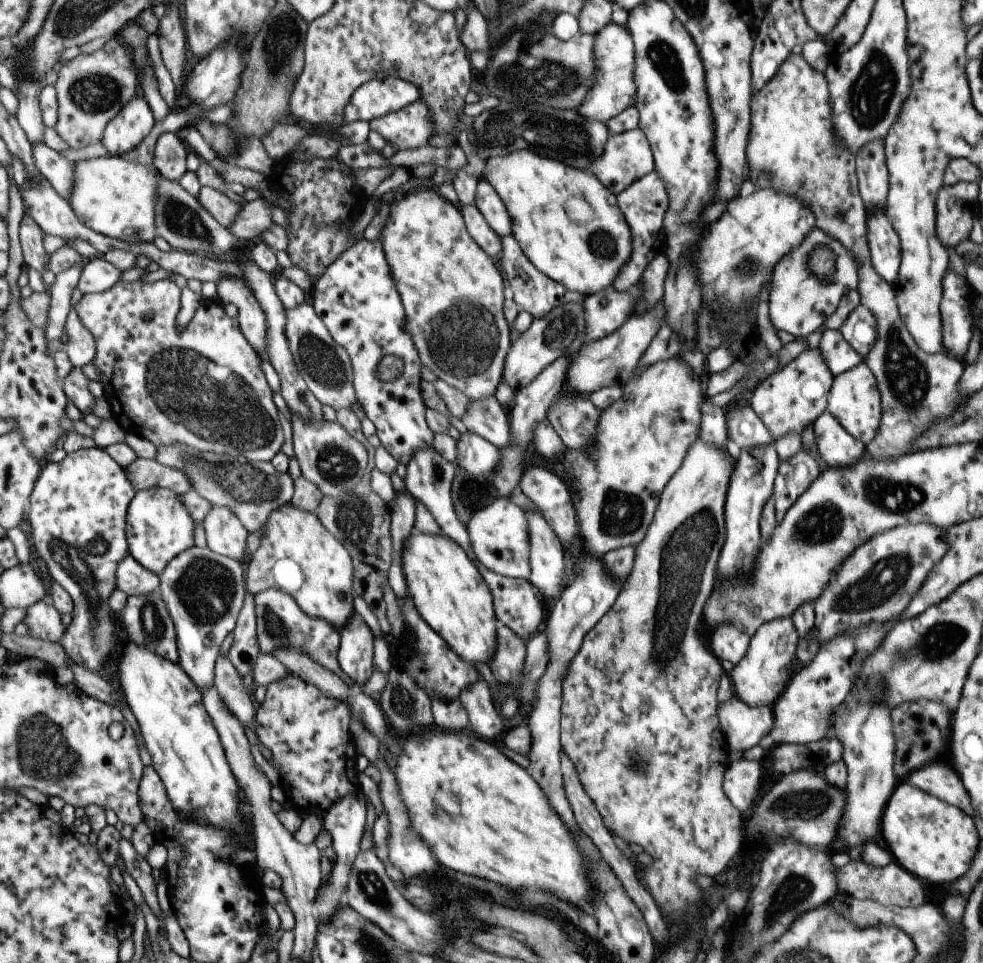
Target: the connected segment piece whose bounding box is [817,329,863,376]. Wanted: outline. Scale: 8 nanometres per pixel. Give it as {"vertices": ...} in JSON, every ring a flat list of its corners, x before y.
{"vertices":[[824,329,817,344,825,366,833,376,857,366,863,359,849,346,835,329]]}

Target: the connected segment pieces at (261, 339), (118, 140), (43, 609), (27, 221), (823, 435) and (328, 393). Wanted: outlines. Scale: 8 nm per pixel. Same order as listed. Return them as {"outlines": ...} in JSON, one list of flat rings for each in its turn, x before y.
{"outlines":[[[223,275,215,285,219,302,236,306,238,327,249,346,266,358,264,314,250,288,240,278,231,275]],[[141,93,135,94,107,122,100,142,112,156,119,156,135,148,149,134,153,123,147,102]],[[43,598,24,609,24,617,20,620,27,627,27,635,41,641,57,643,66,627,61,623,60,614,55,610,49,599]],[[25,213,18,226,18,239,24,265,42,273,47,269,48,256,42,245,42,230,40,226]],[[826,410,812,422,812,430,818,453,829,468,849,466,864,454,865,445,853,438]],[[305,301,292,309,285,309,284,335,291,353,293,364,307,385,309,392,321,404,331,406,334,411,346,409,356,402,352,387,352,368,345,349,342,349,332,338,313,307]]]}

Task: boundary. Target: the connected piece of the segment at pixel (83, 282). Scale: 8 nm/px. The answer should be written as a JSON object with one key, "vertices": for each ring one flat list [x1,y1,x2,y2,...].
{"vertices":[[94,256,84,260,76,288,82,293,103,292,120,280,120,272,102,256]]}

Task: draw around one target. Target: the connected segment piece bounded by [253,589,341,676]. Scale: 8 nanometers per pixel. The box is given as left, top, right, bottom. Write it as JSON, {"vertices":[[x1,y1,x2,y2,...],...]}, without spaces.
{"vertices":[[265,589,254,594,253,602,256,616,256,639,261,653,272,654,272,650,277,647,301,649,302,653,307,653,313,662,341,676,336,657,339,635,333,625,320,618,309,618,297,606,292,596,277,589]]}

